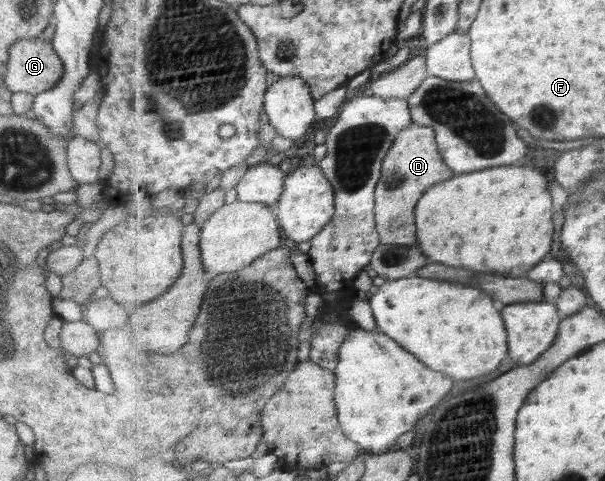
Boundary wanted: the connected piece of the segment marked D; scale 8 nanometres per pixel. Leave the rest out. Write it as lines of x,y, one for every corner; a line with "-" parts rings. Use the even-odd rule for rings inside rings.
414,123
403,132
384,162
382,180
376,190
376,217
382,244
417,245
418,218
415,215
419,199
437,183
453,179
457,173
447,165
439,149
438,133
433,127

